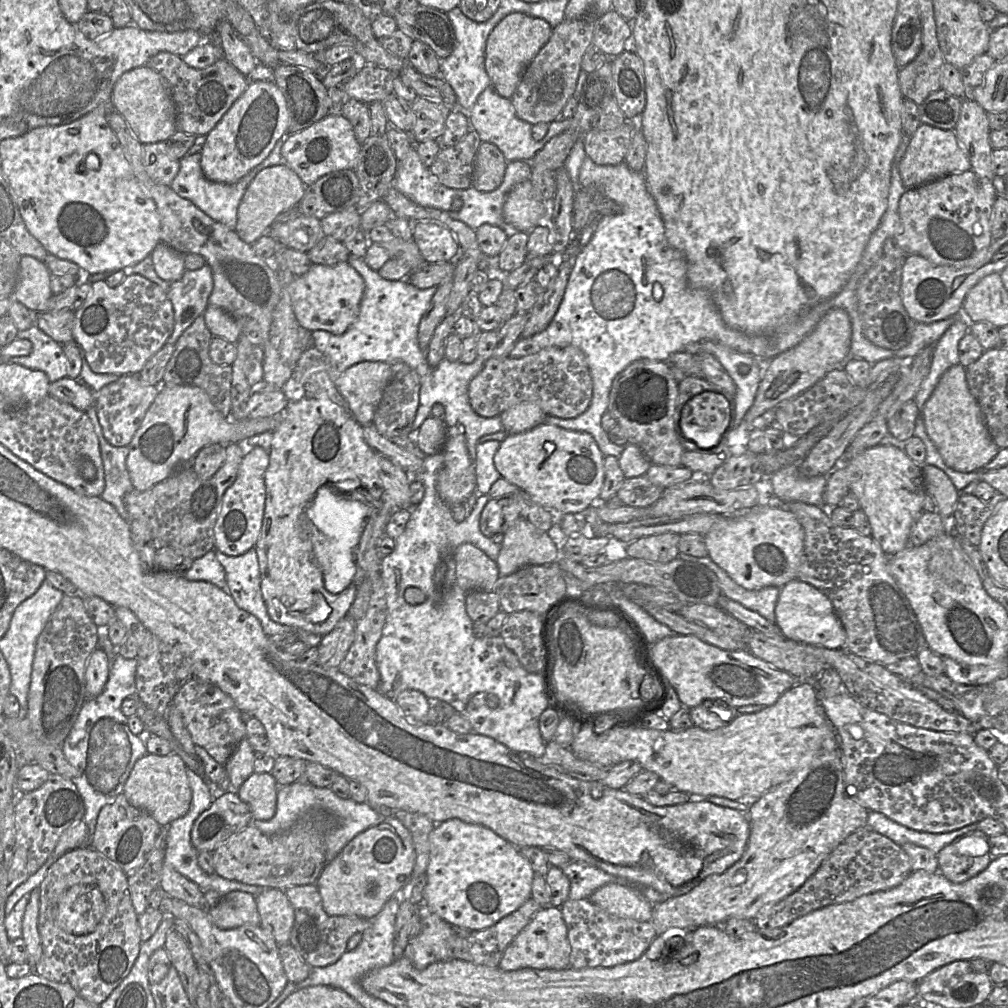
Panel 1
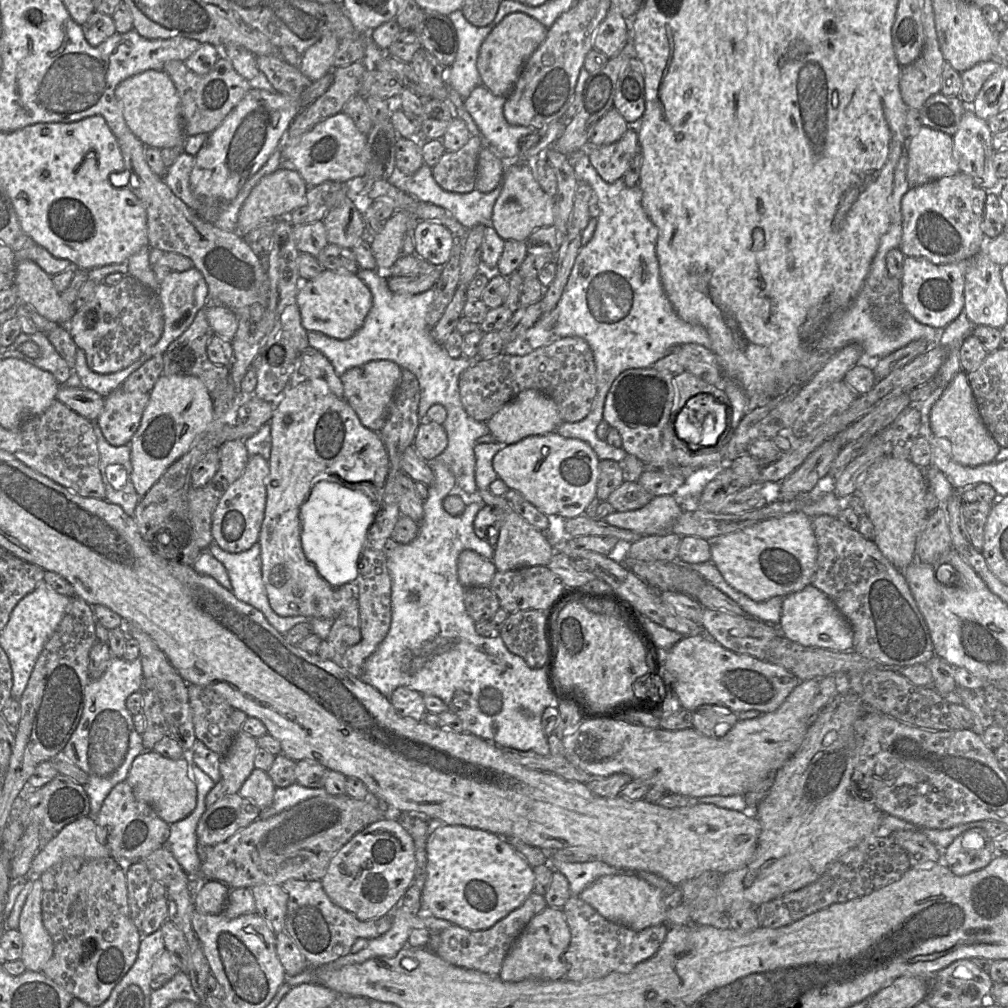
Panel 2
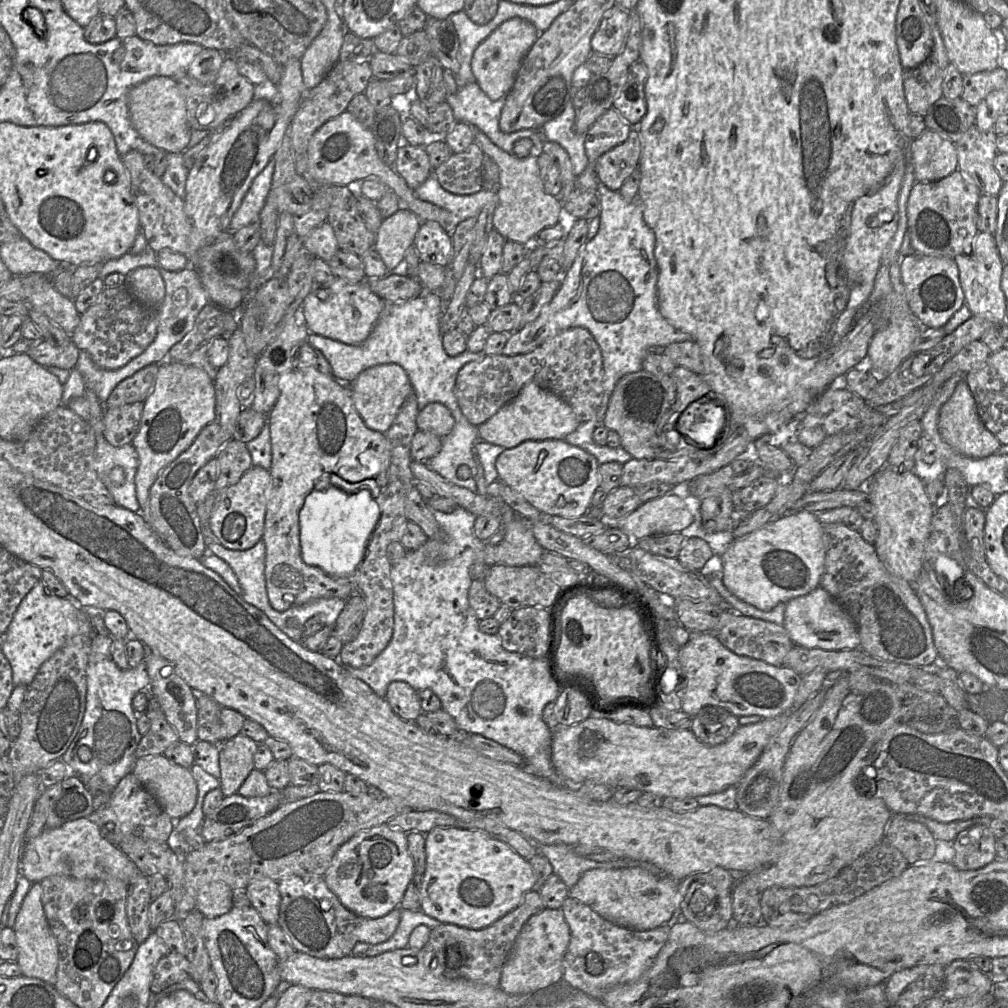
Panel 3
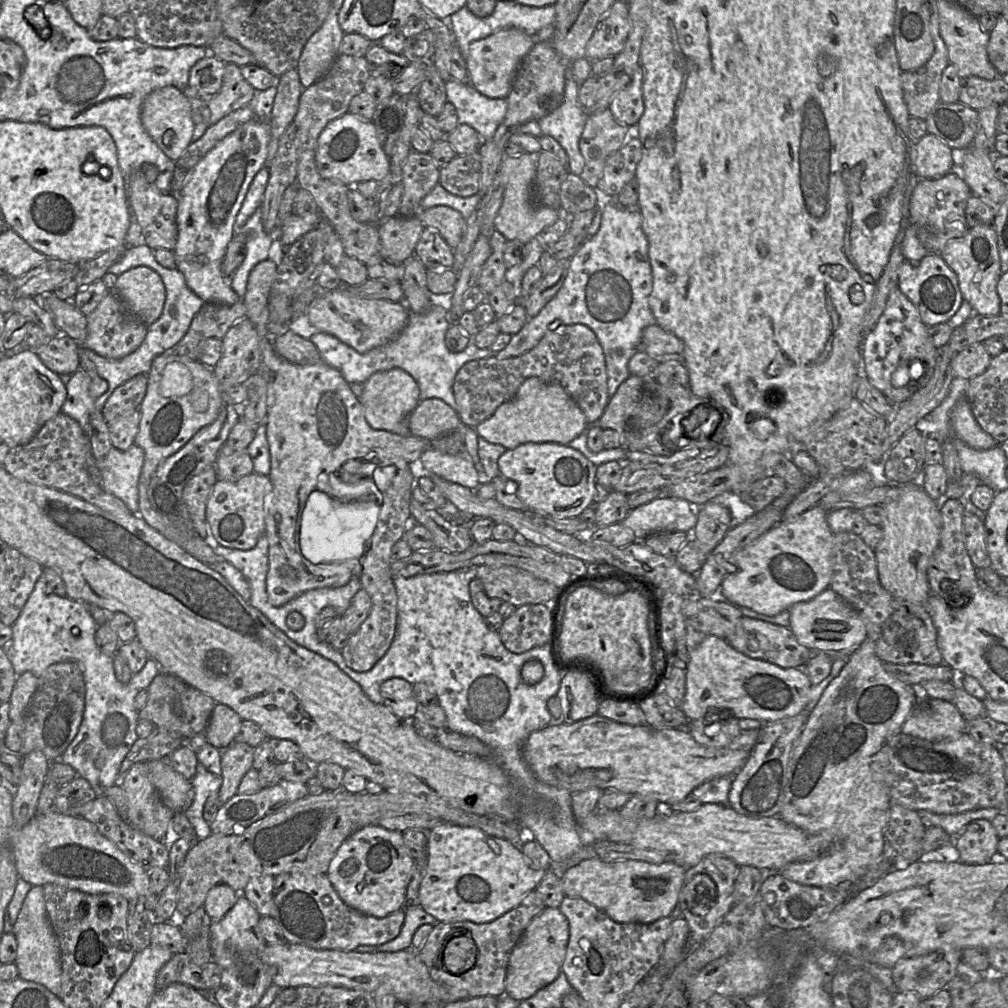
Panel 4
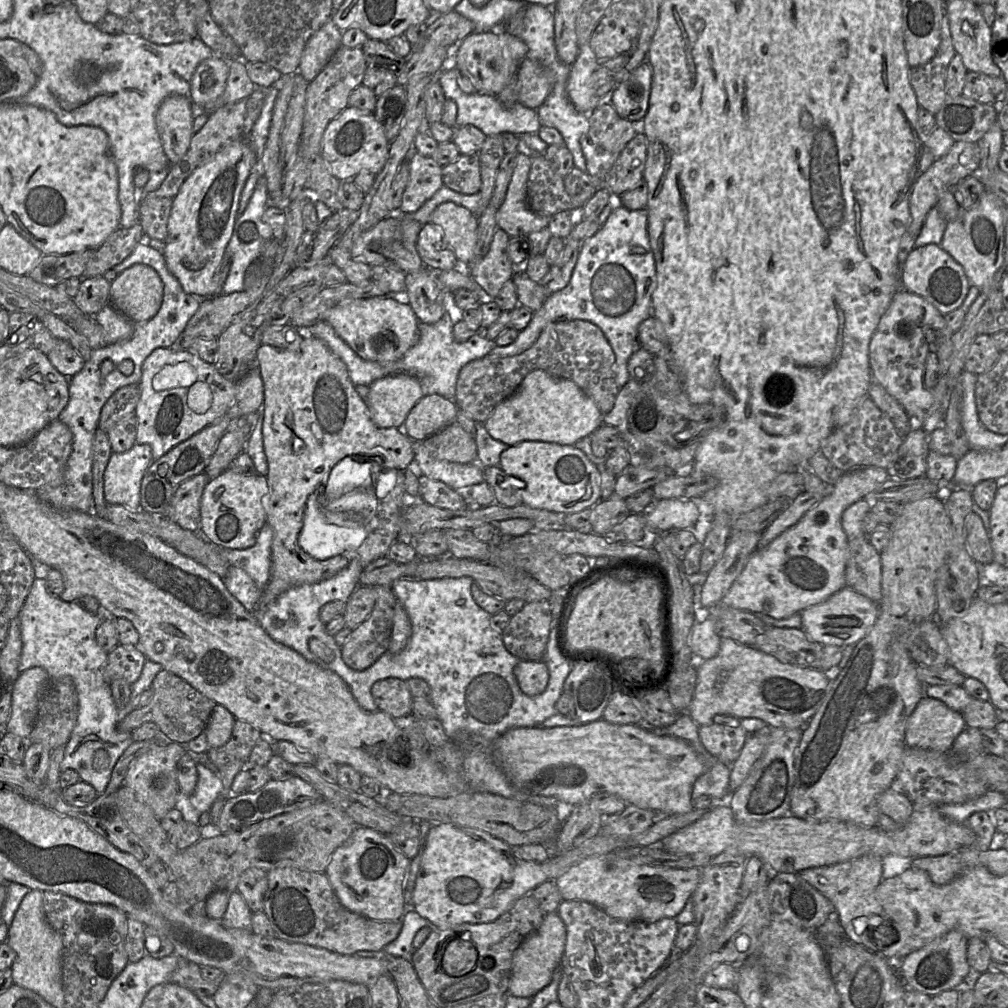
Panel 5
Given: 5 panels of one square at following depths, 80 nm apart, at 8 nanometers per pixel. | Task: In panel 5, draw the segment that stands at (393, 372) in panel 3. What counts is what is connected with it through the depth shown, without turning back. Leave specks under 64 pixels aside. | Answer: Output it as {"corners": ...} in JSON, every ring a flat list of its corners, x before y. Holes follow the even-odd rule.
{"corners":[[408,373,379,378,369,385,366,405,379,428,399,428,413,406,424,396,420,382]]}

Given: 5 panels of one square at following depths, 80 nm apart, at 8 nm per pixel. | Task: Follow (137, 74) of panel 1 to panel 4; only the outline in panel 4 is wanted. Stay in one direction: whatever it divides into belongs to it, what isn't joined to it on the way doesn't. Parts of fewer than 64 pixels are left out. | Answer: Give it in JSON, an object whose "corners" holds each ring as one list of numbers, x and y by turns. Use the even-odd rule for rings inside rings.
{"corners":[[165,86,147,95,141,108,141,121,158,147,175,162,192,142,195,124,191,116,191,105,187,95,177,87]]}

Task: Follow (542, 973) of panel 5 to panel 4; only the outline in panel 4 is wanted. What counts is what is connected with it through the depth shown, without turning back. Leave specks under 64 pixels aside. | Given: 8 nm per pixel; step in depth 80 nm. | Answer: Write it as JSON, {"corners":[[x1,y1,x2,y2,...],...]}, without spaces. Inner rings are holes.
{"corners":[[545,907,536,915,513,947,506,971,505,994,523,1000,551,983,559,974,569,940,569,923,559,907]]}

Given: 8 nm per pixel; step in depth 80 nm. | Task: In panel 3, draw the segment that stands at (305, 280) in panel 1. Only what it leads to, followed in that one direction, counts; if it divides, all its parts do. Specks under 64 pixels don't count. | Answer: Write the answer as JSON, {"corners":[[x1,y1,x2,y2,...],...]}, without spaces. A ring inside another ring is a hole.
{"corners":[[335,278,331,284,311,290,301,304,301,311,309,332,348,345,358,345,372,332,384,305,385,301,373,293,365,281,351,283]]}

